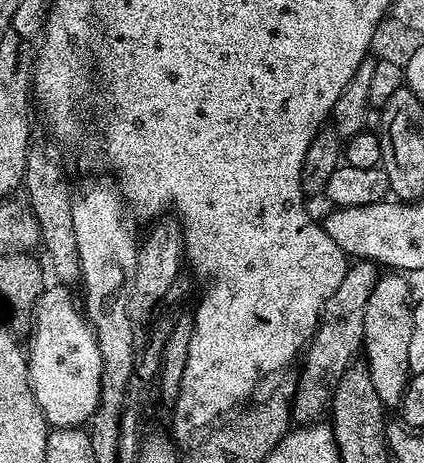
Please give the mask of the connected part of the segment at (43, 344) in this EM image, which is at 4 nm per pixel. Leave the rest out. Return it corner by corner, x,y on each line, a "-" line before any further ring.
48,286
40,293
30,320
32,337
26,343
32,393
44,419
58,428
74,428
91,421
100,404
102,358
98,342
87,319
78,311
77,301
75,304
68,297
68,291
64,286

